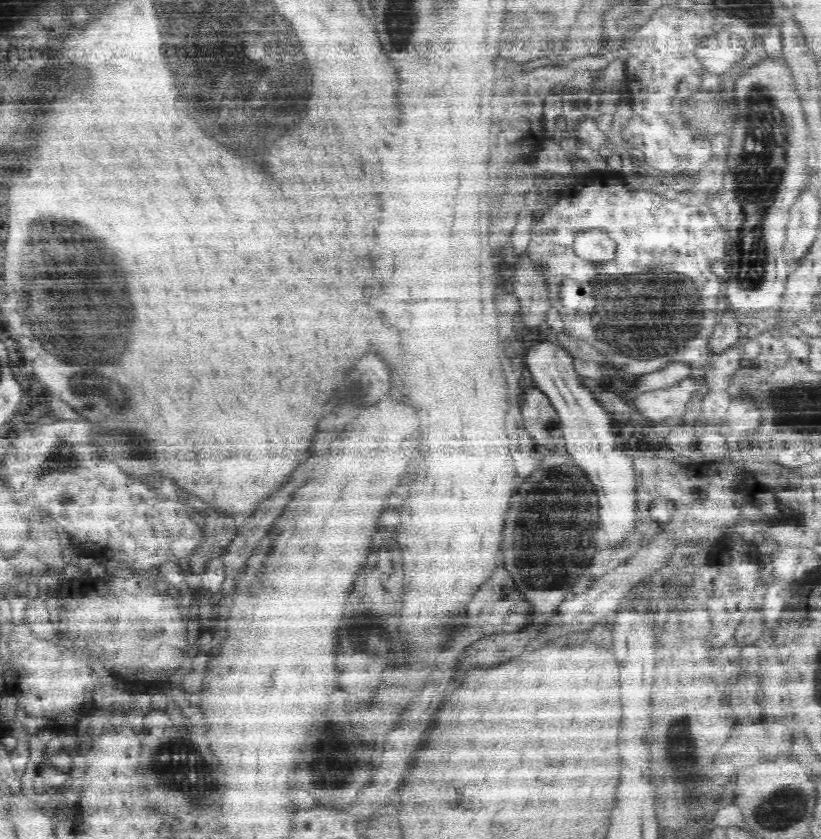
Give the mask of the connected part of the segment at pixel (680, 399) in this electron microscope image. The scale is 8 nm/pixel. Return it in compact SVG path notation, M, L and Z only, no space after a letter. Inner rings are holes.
M688 377L674 382L672 386L662 386L652 390L638 393L634 398L643 414L648 416L650 421L660 422L668 416L680 416L686 410L688 398L694 390L706 391L705 383L698 383Z

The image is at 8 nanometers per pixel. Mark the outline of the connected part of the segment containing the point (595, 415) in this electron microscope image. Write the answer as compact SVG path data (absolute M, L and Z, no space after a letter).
M536 338L528 345L528 352L522 363L530 370L536 388L550 399L559 414L562 424L562 434L566 438L566 450L572 454L574 462L580 464L590 480L594 482L598 500L600 500L600 522L602 530L606 532L608 546L620 546L626 536L632 536L630 530L636 528L638 518L638 504L636 504L636 474L634 474L634 460L620 450L616 440L621 436L614 436L611 418L606 408L598 401L598 395L584 386L573 365L573 352L561 347L552 346L551 342Z

